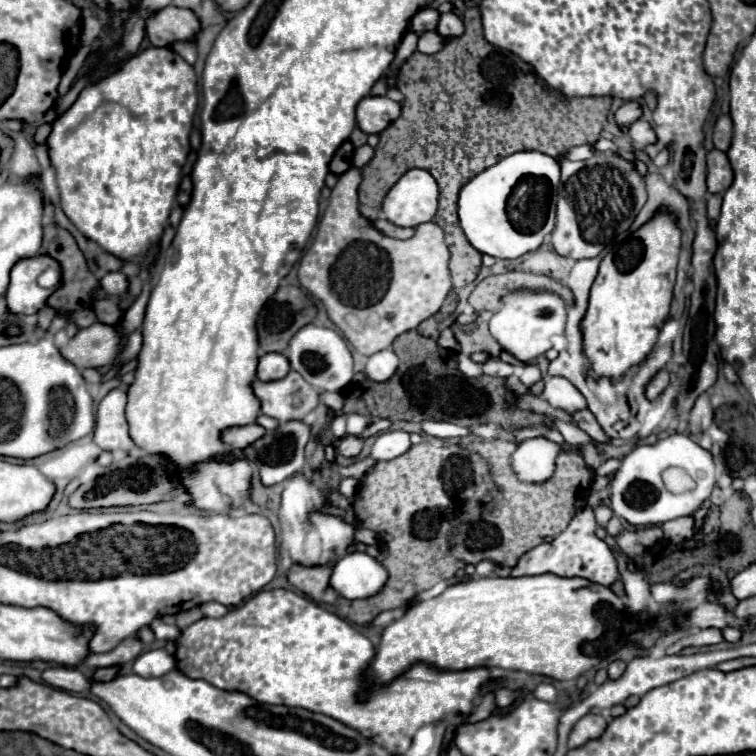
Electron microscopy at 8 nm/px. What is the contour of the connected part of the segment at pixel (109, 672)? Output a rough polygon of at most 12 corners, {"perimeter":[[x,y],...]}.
{"perimeter":[[120,666],[98,668],[94,680],[108,682],[116,678]]}

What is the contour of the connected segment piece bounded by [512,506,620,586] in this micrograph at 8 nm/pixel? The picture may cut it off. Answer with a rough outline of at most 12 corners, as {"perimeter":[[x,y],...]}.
{"perimeter":[[590,506],[558,542],[526,552],[512,576],[556,574],[610,586],[616,560]]}

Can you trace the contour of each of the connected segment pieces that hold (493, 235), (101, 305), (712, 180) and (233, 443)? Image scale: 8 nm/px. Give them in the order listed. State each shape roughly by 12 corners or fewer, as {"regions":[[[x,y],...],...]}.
{"regions":[[[510,154],[462,186],[482,254],[536,250],[556,222],[560,162]],[[110,298],[92,304],[102,324],[116,326],[122,318]],[[708,152],[708,192],[722,194],[734,180],[728,156]],[[256,424],[232,426],[220,432],[230,448],[246,448],[264,428]]]}

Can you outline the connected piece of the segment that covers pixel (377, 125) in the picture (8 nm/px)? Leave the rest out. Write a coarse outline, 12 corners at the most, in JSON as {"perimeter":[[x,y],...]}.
{"perimeter":[[366,96],[356,122],[366,134],[380,134],[400,116],[400,104]]}

